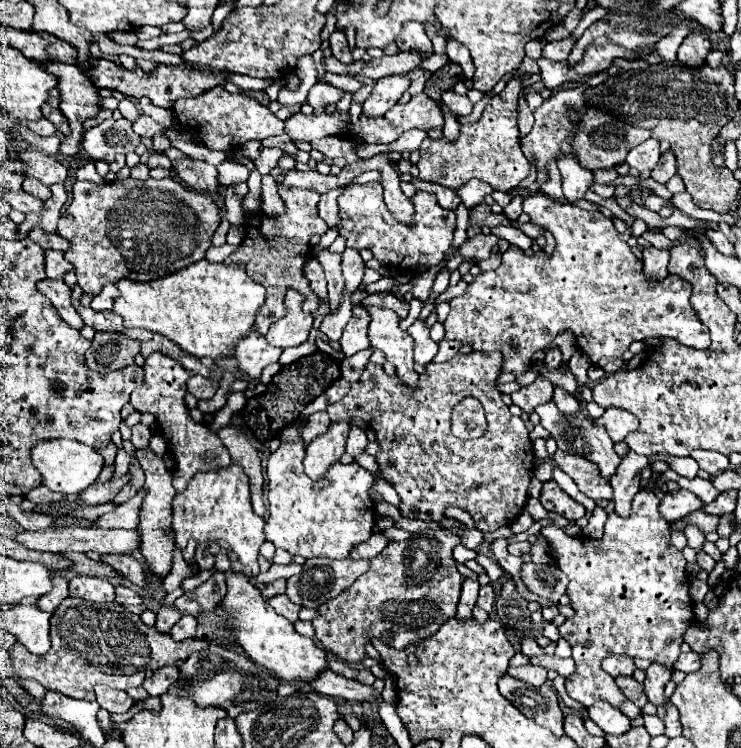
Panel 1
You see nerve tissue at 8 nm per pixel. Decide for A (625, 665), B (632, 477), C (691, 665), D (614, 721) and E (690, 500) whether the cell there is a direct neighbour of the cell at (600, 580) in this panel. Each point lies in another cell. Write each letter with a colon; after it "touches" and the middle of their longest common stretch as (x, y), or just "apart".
A: touches (606, 657)
B: touches (630, 508)
C: touches (675, 660)
D: touches (611, 705)
E: touches (661, 514)

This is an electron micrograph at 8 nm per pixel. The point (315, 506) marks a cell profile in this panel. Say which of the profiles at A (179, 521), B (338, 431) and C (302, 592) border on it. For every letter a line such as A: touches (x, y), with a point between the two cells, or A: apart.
A: touches (263, 528)
B: touches (307, 474)
C: touches (327, 557)

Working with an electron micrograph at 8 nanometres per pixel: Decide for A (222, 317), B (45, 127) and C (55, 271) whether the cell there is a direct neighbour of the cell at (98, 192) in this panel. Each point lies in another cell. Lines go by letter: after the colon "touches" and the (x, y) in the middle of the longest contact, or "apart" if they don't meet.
A: touches (158, 277)
B: apart
C: touches (67, 260)

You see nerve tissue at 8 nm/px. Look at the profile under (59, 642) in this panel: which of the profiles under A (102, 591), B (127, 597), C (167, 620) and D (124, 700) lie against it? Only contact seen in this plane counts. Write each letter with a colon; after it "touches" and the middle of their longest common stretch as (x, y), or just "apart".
A: touches (88, 600)
B: touches (119, 603)
C: touches (160, 631)
D: touches (108, 686)

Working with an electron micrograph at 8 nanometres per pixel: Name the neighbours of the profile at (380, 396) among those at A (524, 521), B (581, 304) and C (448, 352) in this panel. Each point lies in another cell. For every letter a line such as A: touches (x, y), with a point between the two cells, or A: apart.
A: touches (516, 517)
B: touches (492, 351)
C: touches (444, 361)

